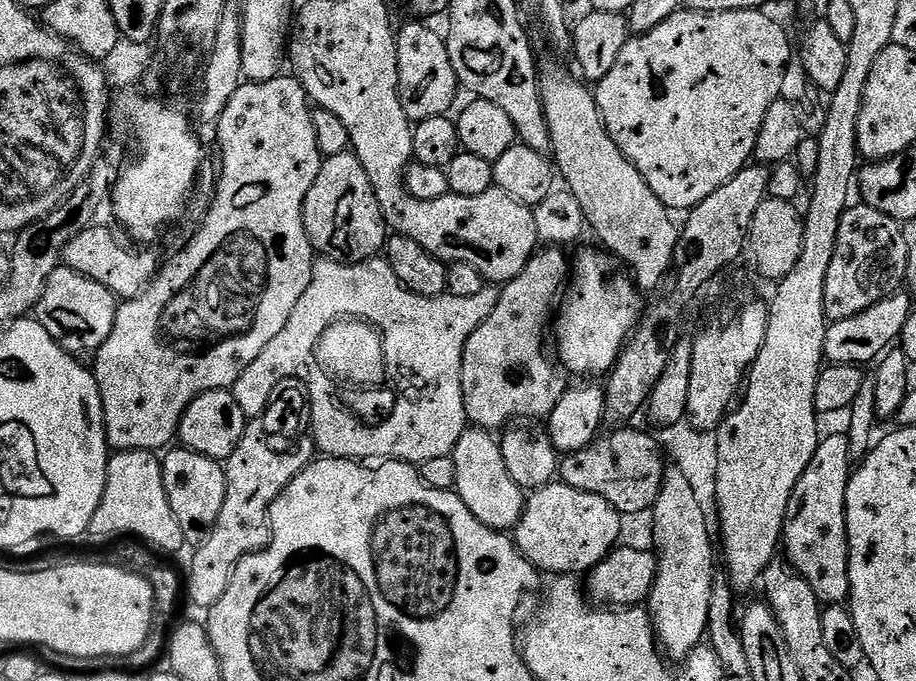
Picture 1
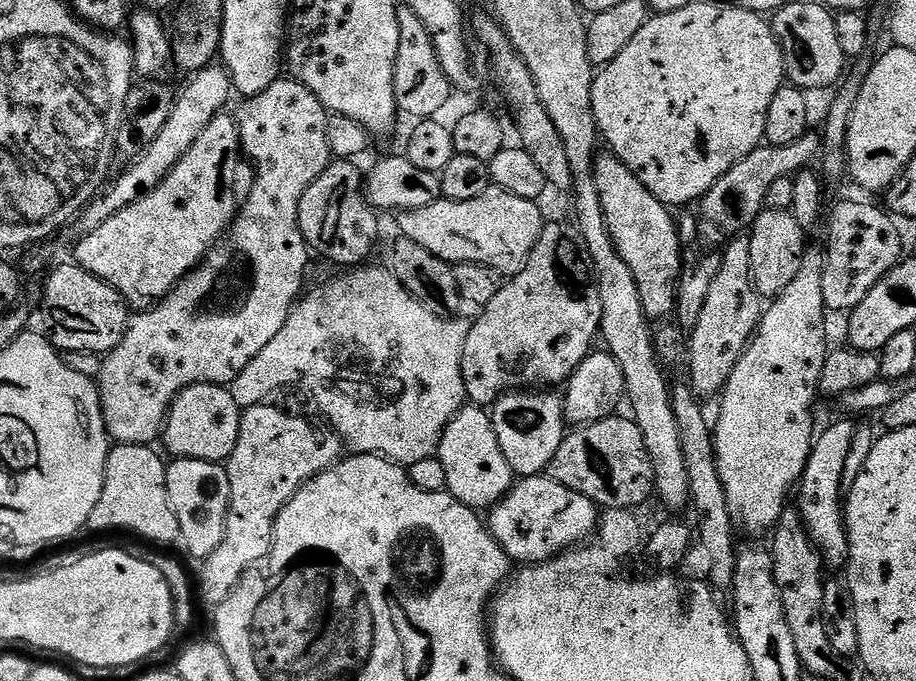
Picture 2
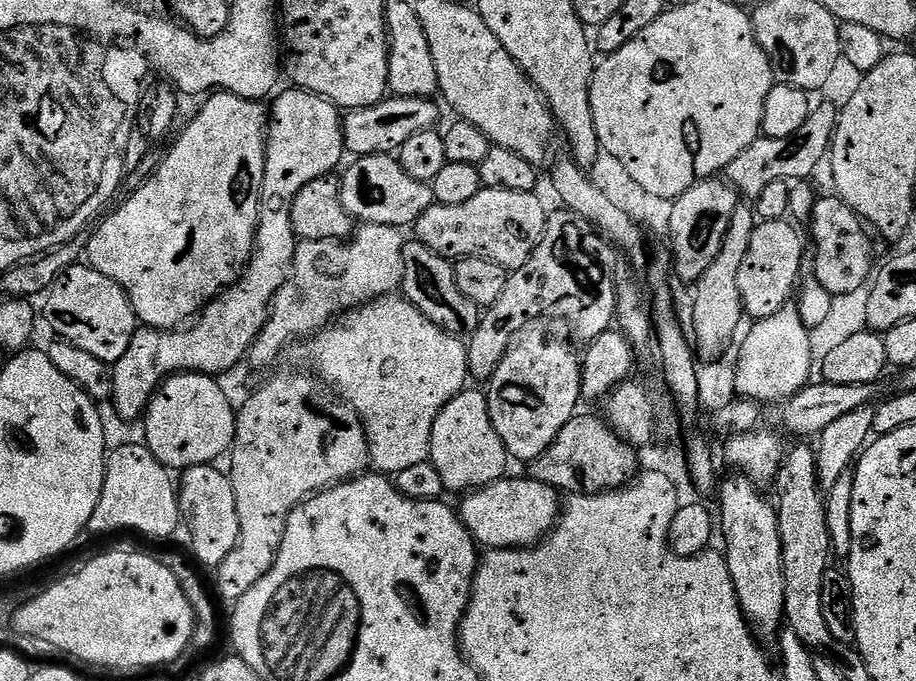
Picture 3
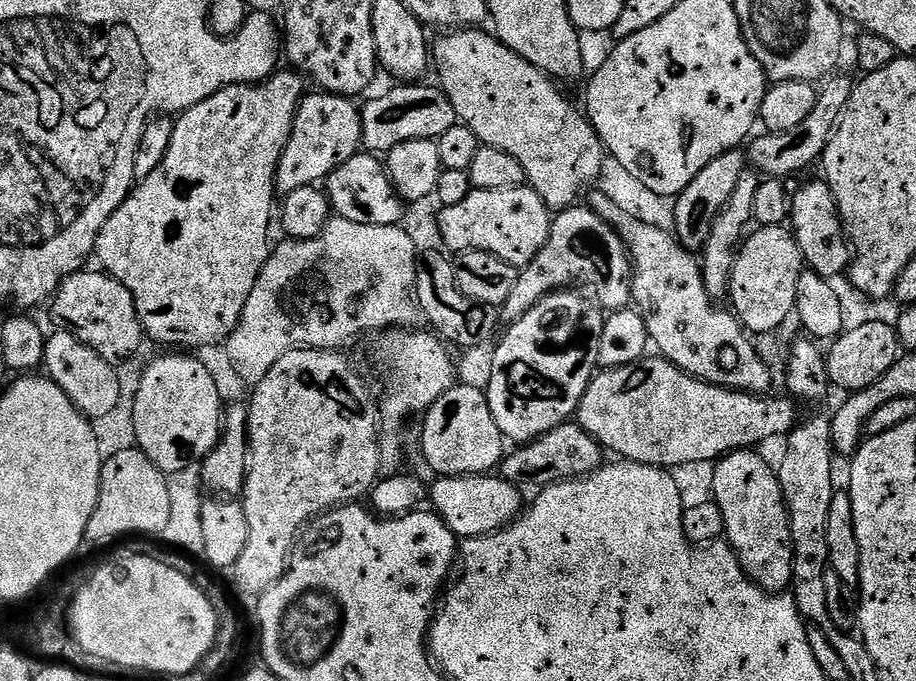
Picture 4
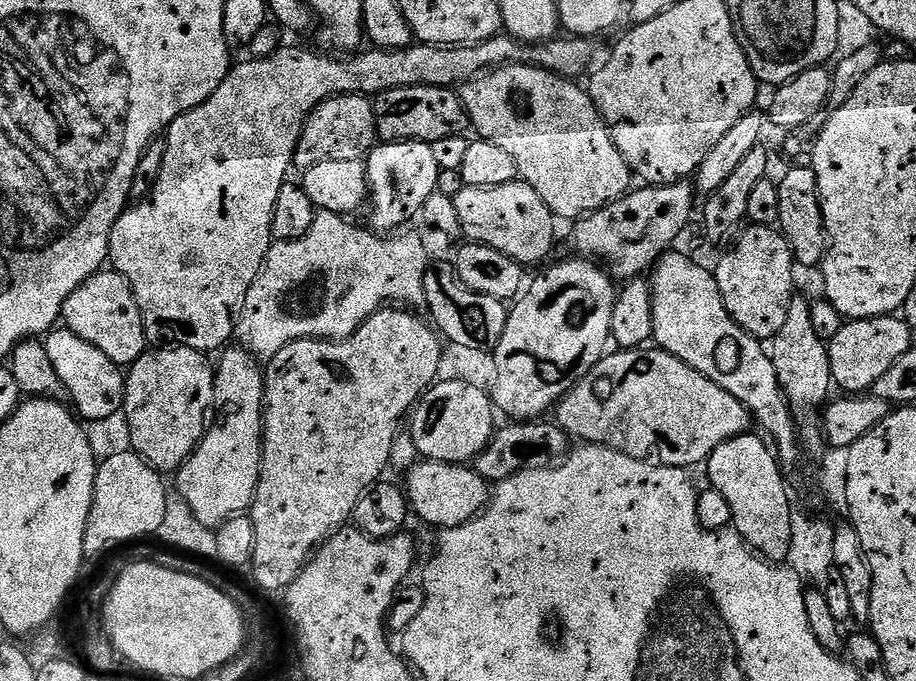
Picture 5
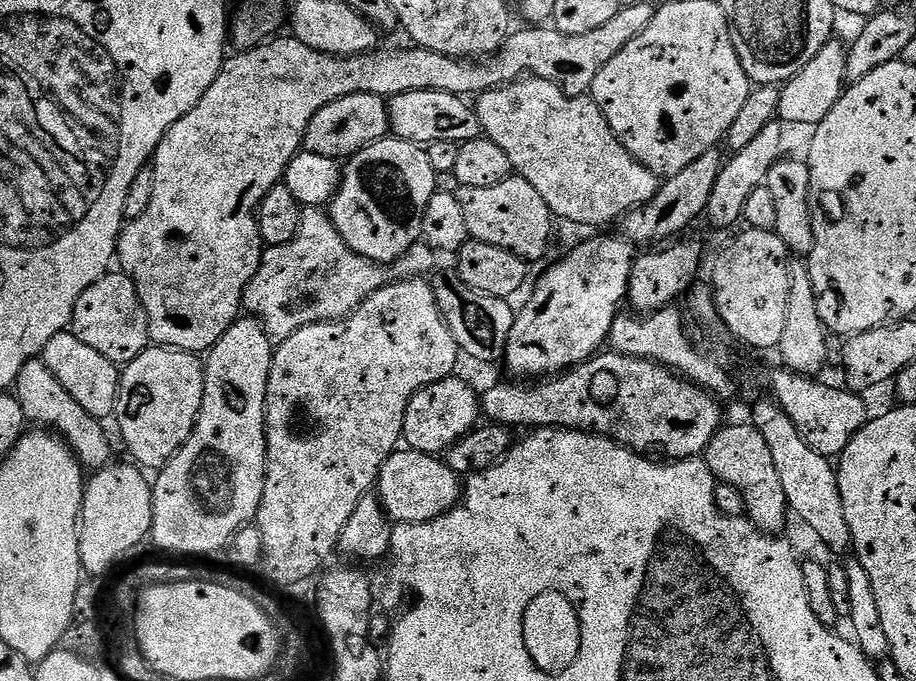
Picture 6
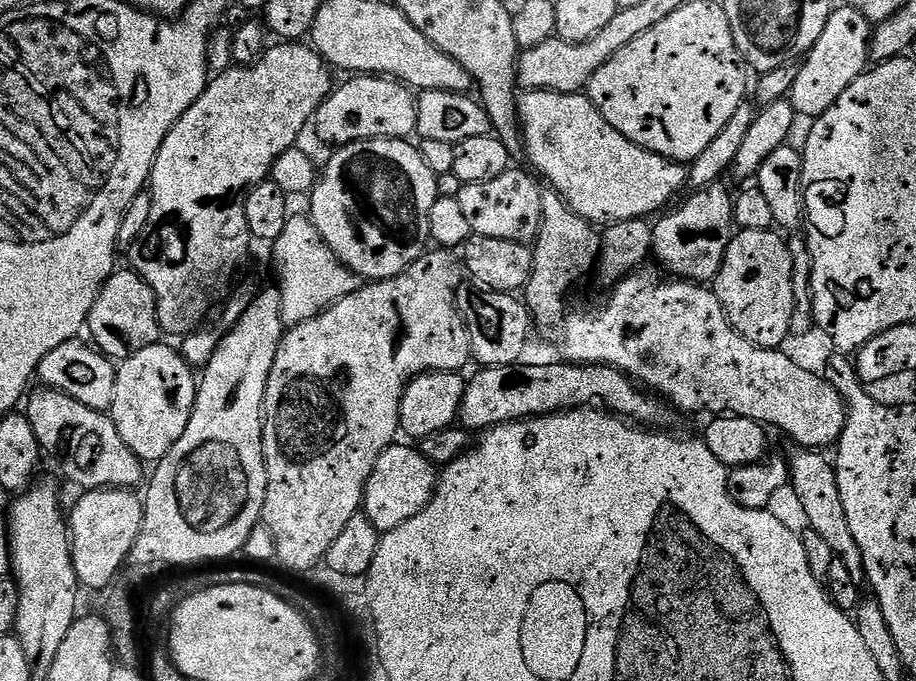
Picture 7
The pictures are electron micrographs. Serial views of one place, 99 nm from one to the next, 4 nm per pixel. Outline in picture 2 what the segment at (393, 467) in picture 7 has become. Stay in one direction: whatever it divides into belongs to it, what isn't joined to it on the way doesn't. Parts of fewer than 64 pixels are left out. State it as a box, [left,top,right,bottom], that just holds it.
[487,474,598,566]

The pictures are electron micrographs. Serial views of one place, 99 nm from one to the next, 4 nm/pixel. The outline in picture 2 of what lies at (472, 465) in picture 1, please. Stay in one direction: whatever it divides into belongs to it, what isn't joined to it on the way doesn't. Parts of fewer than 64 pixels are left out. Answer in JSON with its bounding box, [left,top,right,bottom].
[438,406,514,510]

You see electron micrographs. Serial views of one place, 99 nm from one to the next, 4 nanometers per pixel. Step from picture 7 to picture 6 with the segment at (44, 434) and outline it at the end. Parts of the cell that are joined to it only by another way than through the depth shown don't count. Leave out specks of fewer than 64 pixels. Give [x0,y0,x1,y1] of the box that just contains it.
[14,358,113,469]

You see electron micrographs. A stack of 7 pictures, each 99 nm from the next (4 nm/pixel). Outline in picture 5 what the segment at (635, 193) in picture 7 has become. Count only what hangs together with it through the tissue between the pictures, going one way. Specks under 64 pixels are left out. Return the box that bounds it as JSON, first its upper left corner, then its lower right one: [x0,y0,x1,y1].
[458,62,634,222]

